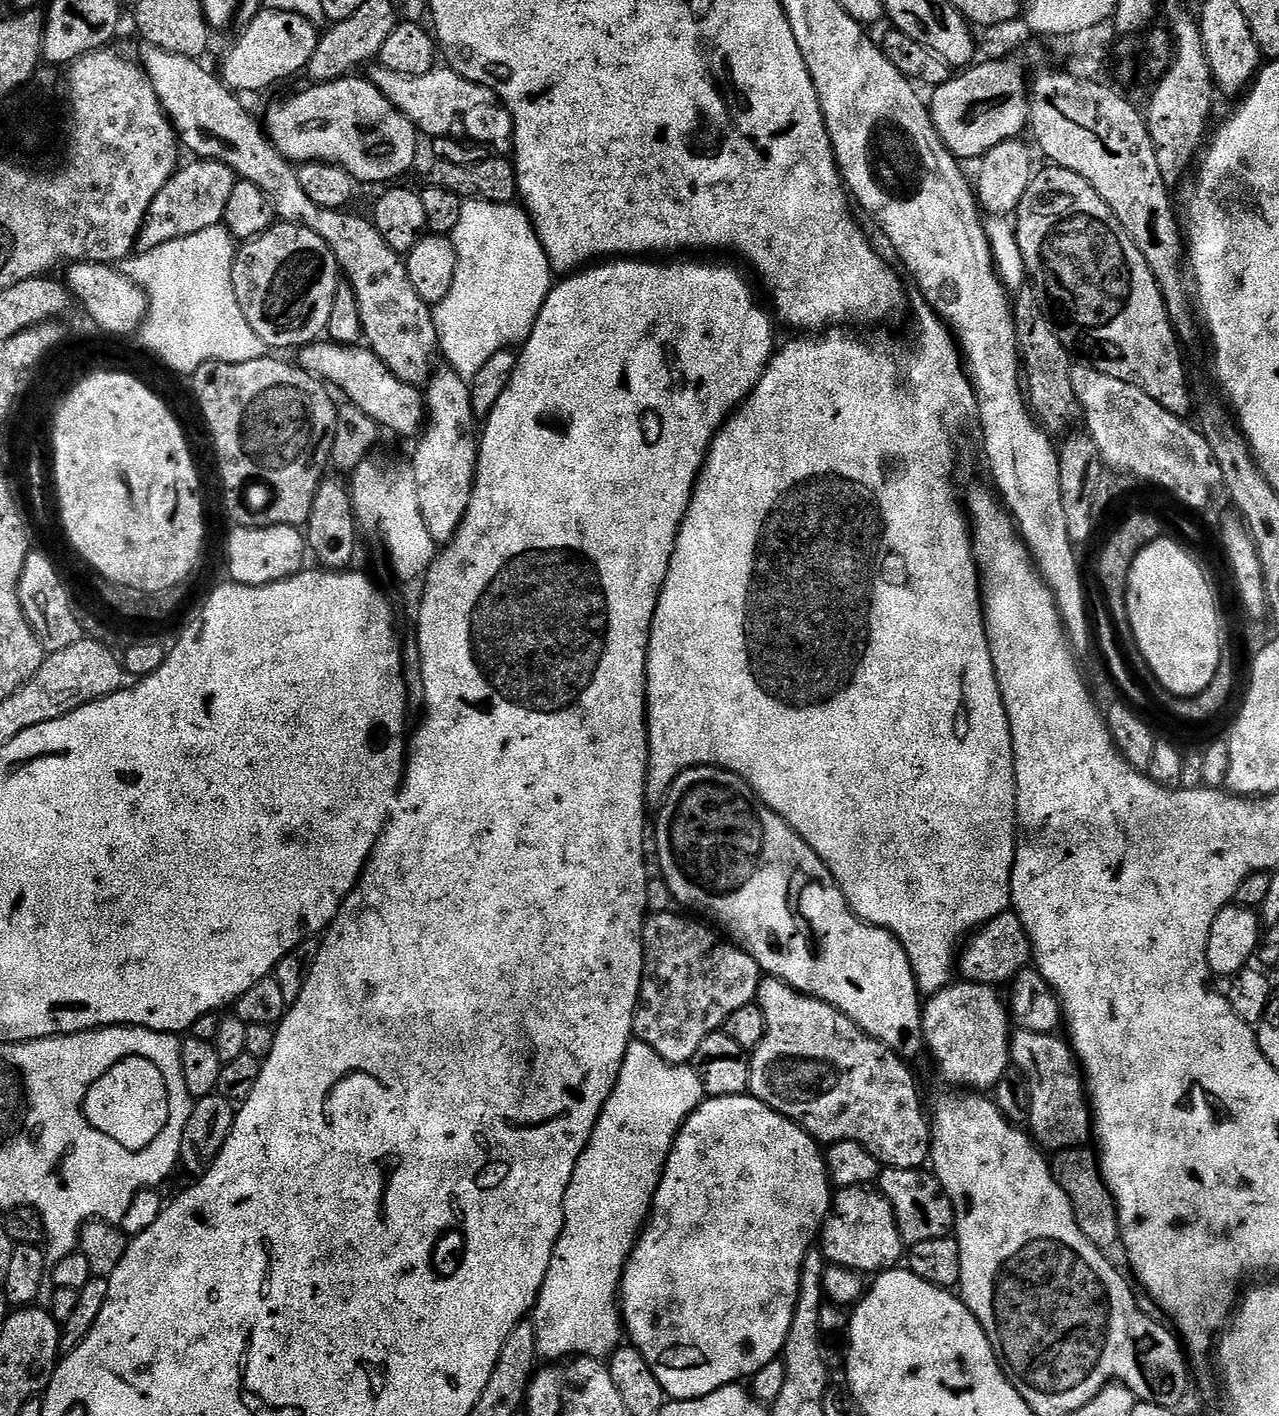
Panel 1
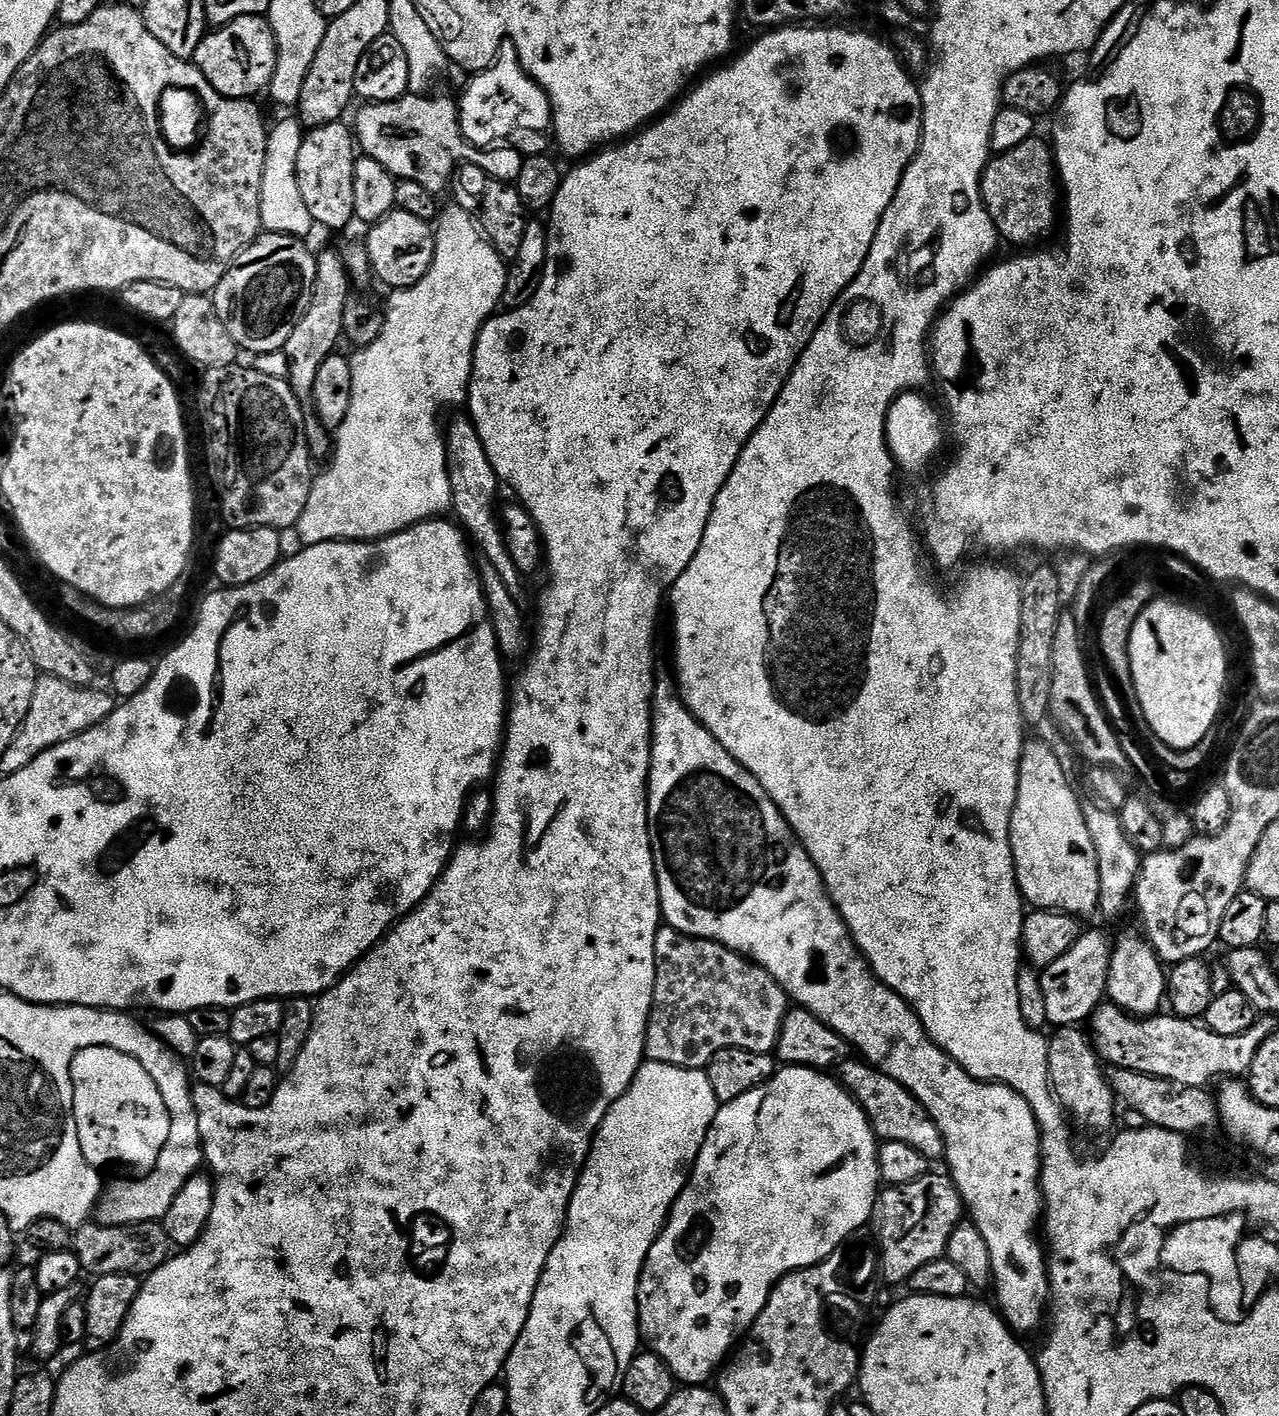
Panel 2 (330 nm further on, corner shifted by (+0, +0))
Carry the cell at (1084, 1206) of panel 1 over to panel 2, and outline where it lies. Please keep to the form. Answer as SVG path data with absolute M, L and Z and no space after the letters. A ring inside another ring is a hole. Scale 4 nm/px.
M1076 1026L1061 1028L1055 1033L1056 1037L1051 1037L1048 1049L1048 1073L1050 1074L1052 1091L1055 1092L1060 1107L1077 1125L1080 1123L1082 1127L1089 1128L1092 1132L1104 1132L1115 1120L1117 1123L1118 1110L1116 1114L1116 1108L1118 1109L1118 1101L1115 1092L1112 1090L1109 1073L1100 1057L1097 1056L1096 1049L1092 1047L1089 1033L1080 1031L1084 1030Z

